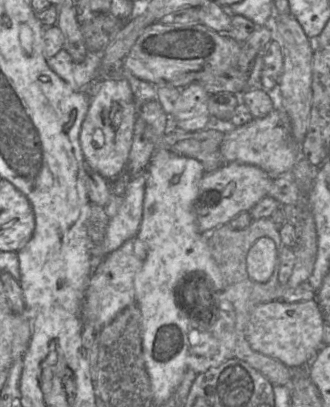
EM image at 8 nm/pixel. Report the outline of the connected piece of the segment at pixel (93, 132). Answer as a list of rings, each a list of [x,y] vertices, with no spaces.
[[[124,78],[105,79],[91,96],[87,115],[80,131],[80,145],[89,169],[106,179],[115,178],[125,170],[132,146],[138,106],[129,82]]]

